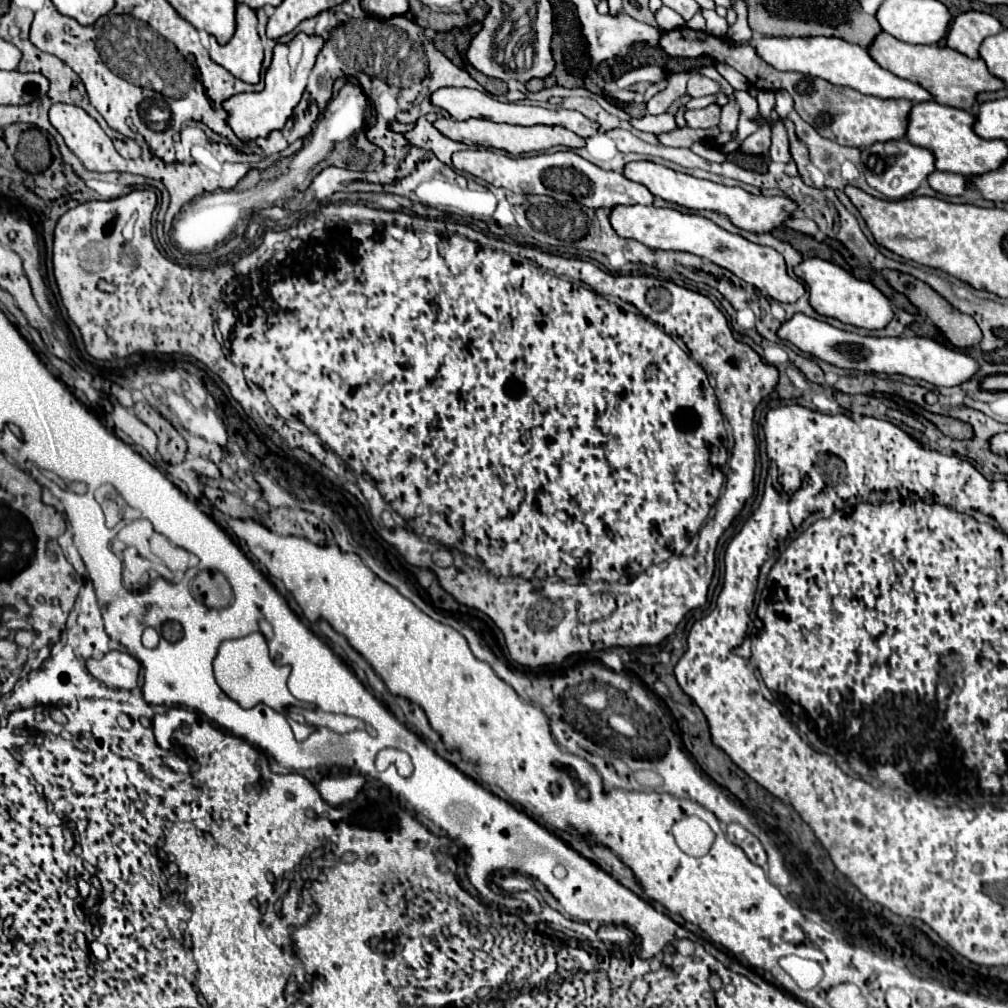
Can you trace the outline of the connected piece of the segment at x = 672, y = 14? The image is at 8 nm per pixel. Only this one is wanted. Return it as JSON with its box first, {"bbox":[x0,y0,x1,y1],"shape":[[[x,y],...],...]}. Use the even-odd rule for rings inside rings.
{"bbox":[655,6,685,32],"shape":[[[661,6],[661,8],[655,12],[655,20],[657,20],[659,28],[665,30],[665,32],[675,30],[675,28],[681,28],[681,26],[685,24],[685,20],[683,20],[675,10],[671,10],[671,8],[667,8],[667,6]]]}

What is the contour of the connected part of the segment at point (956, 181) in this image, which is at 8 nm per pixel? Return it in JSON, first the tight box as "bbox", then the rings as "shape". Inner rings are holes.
{"bbox":[927,170,967,196],"shape":[[[935,170],[933,174],[929,174],[927,182],[929,182],[929,186],[931,186],[935,192],[939,192],[939,194],[959,196],[959,194],[965,192],[967,178],[961,176],[961,174],[945,174],[945,172]]]}

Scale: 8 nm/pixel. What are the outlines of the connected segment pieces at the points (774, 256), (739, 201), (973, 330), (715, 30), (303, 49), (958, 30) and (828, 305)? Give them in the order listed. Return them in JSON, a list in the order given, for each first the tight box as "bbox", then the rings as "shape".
[{"bbox":[609,206,805,302],"shape":[[[615,206],[611,210],[609,220],[613,230],[621,238],[633,238],[653,250],[679,250],[701,256],[733,272],[737,278],[759,288],[777,302],[797,302],[805,294],[803,284],[787,274],[785,260],[777,250],[749,242],[739,234],[731,234],[699,214],[679,212],[675,208],[655,208],[655,206]]]},{"bbox":[623,162,797,232],"shape":[[[629,162],[623,166],[625,178],[643,184],[653,196],[659,196],[667,202],[685,206],[689,210],[715,210],[723,216],[727,216],[735,226],[745,228],[749,232],[771,232],[777,226],[783,226],[785,220],[791,216],[791,212],[797,208],[795,202],[791,202],[787,196],[753,196],[745,192],[743,188],[731,188],[723,184],[715,184],[709,180],[699,180],[683,172],[675,172],[667,166],[655,164],[655,162]]]},{"bbox":[881,270,981,348],"shape":[[[881,270],[881,274],[883,274],[885,280],[891,284],[891,288],[895,288],[895,290],[901,292],[901,294],[905,294],[911,304],[915,304],[921,312],[925,312],[925,314],[931,318],[931,322],[943,332],[943,336],[945,336],[955,348],[971,348],[971,346],[975,346],[975,344],[981,342],[981,330],[979,330],[977,322],[975,322],[971,316],[961,314],[961,312],[957,312],[953,306],[949,306],[949,304],[947,304],[933,288],[929,288],[925,282],[921,282],[921,280],[917,280],[917,278],[909,276],[909,274],[901,274],[901,272],[897,272],[897,270]]]},{"bbox":[699,8,727,38],"shape":[[[701,8],[699,14],[701,14],[701,16],[705,18],[705,22],[707,22],[707,28],[705,28],[707,34],[713,34],[713,36],[717,36],[717,38],[721,38],[721,36],[727,34],[727,20],[721,18],[721,16],[717,16],[715,10]]]},{"bbox":[223,34,323,142],"shape":[[[297,34],[287,44],[277,44],[273,50],[271,66],[265,72],[265,88],[261,92],[241,92],[223,100],[223,110],[227,112],[227,126],[243,142],[255,138],[267,138],[273,130],[281,130],[287,118],[293,114],[293,108],[301,100],[301,94],[307,86],[307,78],[315,64],[319,50],[323,48],[323,38]]]},{"bbox":[947,12,1003,58],"shape":[[[963,12],[959,14],[949,32],[947,32],[947,46],[951,50],[957,50],[965,54],[967,58],[979,58],[979,46],[981,42],[991,36],[1001,32],[1003,26],[999,24],[997,18],[985,12]]]},{"bbox":[793,258,893,330],"shape":[[[805,258],[801,264],[793,268],[795,276],[801,278],[809,288],[811,288],[811,306],[817,314],[835,318],[843,324],[851,324],[857,328],[867,328],[867,330],[877,330],[883,328],[891,318],[893,310],[889,306],[889,300],[871,284],[857,280],[851,276],[847,270],[839,268],[833,262],[821,260],[821,258]]]}]

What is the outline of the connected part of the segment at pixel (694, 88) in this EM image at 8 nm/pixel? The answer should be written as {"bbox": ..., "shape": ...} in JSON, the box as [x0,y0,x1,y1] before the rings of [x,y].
{"bbox":[687,74,719,96],"shape":[[[693,74],[687,82],[689,96],[707,96],[707,94],[717,94],[717,92],[719,92],[719,86],[701,74]]]}

